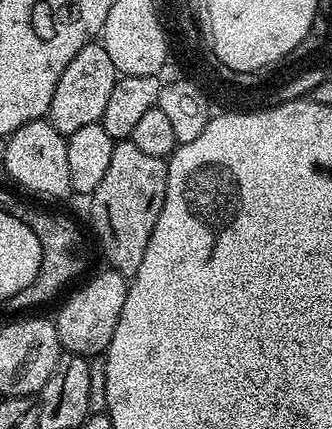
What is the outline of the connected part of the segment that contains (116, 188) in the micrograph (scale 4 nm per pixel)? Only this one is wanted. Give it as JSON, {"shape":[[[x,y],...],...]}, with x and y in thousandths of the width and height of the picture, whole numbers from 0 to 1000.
{"shape":[[[395,324],[340,336],[331,389],[307,427],[295,427],[271,452],[268,469],[277,471],[265,478],[265,497],[277,503],[277,534],[316,604],[346,634],[373,646],[395,650],[416,622],[428,622],[440,566],[452,566],[464,520],[476,520],[476,501],[500,464],[503,424],[506,380],[497,368],[440,361],[404,343]]]}

